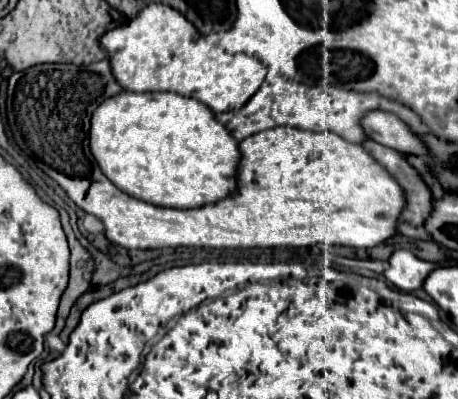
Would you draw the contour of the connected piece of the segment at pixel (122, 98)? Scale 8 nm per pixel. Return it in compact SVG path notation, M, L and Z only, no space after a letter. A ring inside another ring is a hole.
M122 92L102 102L92 116L90 150L102 172L122 192L164 208L200 208L232 196L242 158L238 140L210 114L208 106L174 92Z

